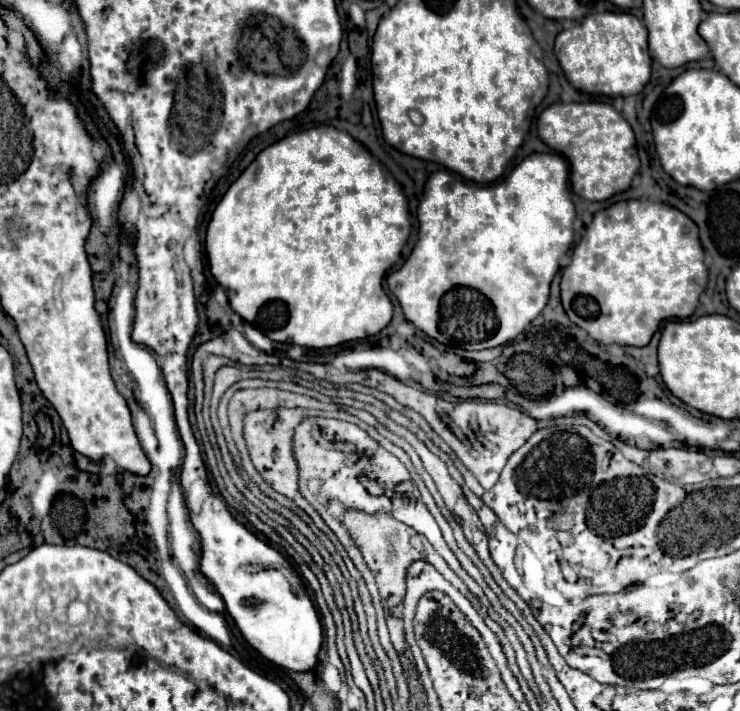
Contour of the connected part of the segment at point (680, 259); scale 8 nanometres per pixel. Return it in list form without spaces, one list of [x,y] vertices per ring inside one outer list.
[[[626,200],[626,202],[616,202],[610,208],[604,208],[600,212],[594,214],[592,224],[586,228],[586,234],[582,236],[582,240],[574,246],[572,252],[572,262],[562,270],[562,280],[560,280],[560,298],[562,298],[562,306],[568,314],[568,318],[584,328],[594,340],[602,342],[602,344],[620,344],[620,346],[646,346],[650,342],[650,338],[654,336],[654,332],[658,330],[660,322],[668,320],[668,318],[688,318],[696,304],[700,294],[704,292],[708,282],[708,270],[704,266],[704,252],[698,240],[698,226],[680,210],[664,204],[664,202],[650,202],[650,200]]]

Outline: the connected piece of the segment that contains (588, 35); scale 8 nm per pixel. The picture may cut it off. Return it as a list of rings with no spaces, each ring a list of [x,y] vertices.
[[[628,12],[590,14],[556,36],[554,54],[576,90],[604,96],[632,96],[642,92],[650,78],[652,58],[646,38],[646,26]]]

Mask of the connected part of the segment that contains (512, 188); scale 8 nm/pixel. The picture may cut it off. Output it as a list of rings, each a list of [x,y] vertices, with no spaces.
[[[530,154],[504,180],[488,184],[488,186],[468,184],[468,182],[452,176],[448,170],[438,170],[428,178],[426,188],[424,188],[424,198],[418,206],[418,222],[420,222],[418,242],[416,242],[412,254],[408,256],[408,260],[404,262],[404,266],[386,278],[388,288],[398,298],[406,318],[416,328],[420,328],[430,338],[434,338],[434,340],[450,346],[450,348],[486,350],[486,348],[506,344],[508,340],[514,340],[518,334],[522,334],[522,330],[544,310],[544,306],[548,302],[548,294],[550,294],[550,282],[560,268],[558,260],[568,252],[568,248],[574,240],[574,232],[572,232],[574,216],[576,216],[574,204],[572,204],[570,192],[568,192],[568,162],[560,154]]]

